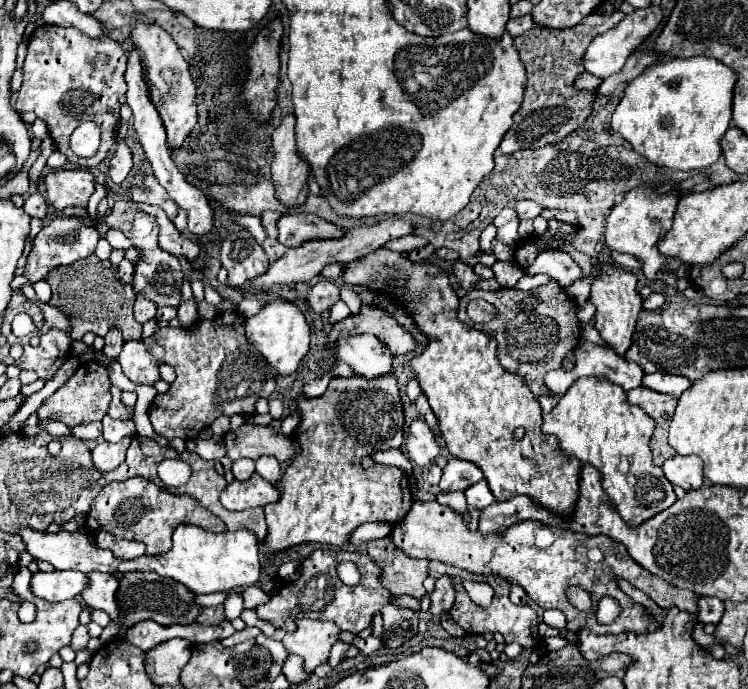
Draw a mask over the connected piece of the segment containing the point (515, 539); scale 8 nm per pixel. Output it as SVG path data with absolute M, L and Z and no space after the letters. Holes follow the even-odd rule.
M413 501L407 517L401 523L393 525L389 537L393 539L393 545L399 551L407 553L407 557L429 559L429 561L437 559L437 561L455 565L455 567L471 571L471 573L501 575L503 579L507 579L511 583L519 583L539 607L563 611L567 617L569 629L573 629L573 631L589 629L589 631L595 631L595 635L603 635L603 633L619 635L619 633L631 631L631 633L639 635L639 621L651 621L651 617L647 615L647 609L643 605L631 601L631 597L627 597L617 587L619 577L627 579L631 585L645 591L647 597L651 597L661 609L677 607L681 611L691 613L693 617L697 617L697 613L699 613L699 607L697 607L699 595L697 593L673 587L673 585L665 583L663 579L655 577L653 573L643 569L637 561L633 561L629 555L621 555L617 551L621 543L617 543L615 539L611 539L607 535L575 533L571 529L559 529L555 525L545 525L541 521L529 519L529 521L519 521L519 523L511 525L501 535L483 537L479 533L471 533L467 529L467 525L463 523L461 515L451 511L449 507L443 507L437 501L427 501L427 503ZM591 549L601 551L601 561L593 561L589 557ZM573 585L591 593L593 605L589 611L579 611L577 607L573 607L569 603L567 589ZM597 585L599 585L599 597L595 595ZM605 595L615 597L623 609L613 625L599 625L593 615L597 609L597 601Z

